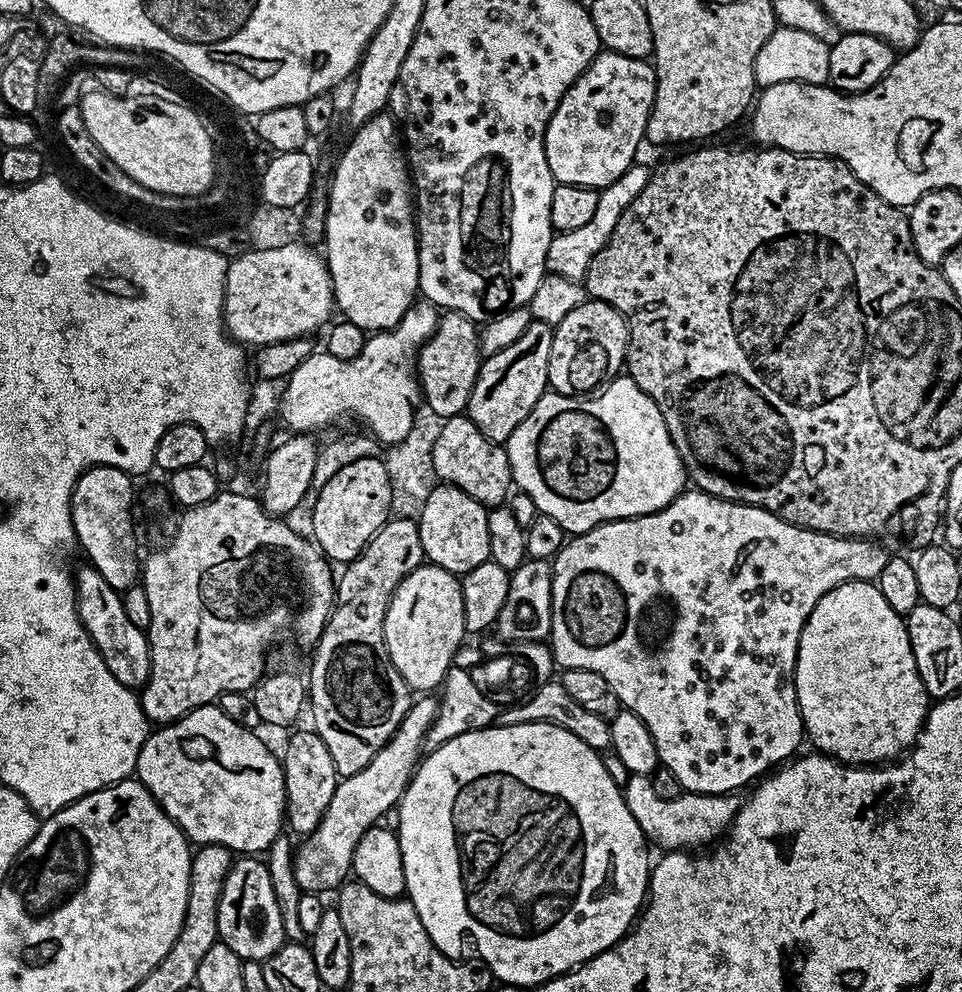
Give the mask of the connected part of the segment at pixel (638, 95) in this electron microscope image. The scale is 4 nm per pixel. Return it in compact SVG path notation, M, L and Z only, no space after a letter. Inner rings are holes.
M601 51L592 64L566 90L558 102L544 135L544 153L550 174L557 184L573 184L601 190L610 186L637 159L636 151L646 140L648 111L656 97L656 69L648 60L626 58L617 52Z

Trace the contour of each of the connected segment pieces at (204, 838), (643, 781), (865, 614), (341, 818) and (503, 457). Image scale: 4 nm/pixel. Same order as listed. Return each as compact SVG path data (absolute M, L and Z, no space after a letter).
M215 703L187 712L181 720L157 727L138 754L135 779L150 790L161 810L196 846L221 844L234 854L267 853L286 820L283 763L256 737L250 728L238 726Z
M629 775L628 783L623 785L622 791L630 814L634 814L634 822L638 822L644 832L645 841L653 845L656 843L660 850L688 850L693 847L691 844L706 846L710 840L723 837L742 803L741 797L736 794L711 796L686 791L681 791L680 796L673 800L660 800L660 792L652 782L647 776Z
M849 580L846 584L839 584L830 590L814 606L810 618L804 624L800 635L800 645L796 651L796 701L800 707L800 717L804 723L807 739L812 739L812 744L817 753L831 756L841 764L853 766L880 766L885 762L895 761L903 757L916 743L916 736L924 728L924 720L928 716L930 697L922 678L918 674L918 666L914 662L914 650L910 646L908 626L903 615L895 613L890 608L889 602L882 596L875 583L866 580Z
M424 694L413 699L406 718L402 718L386 746L382 746L358 774L350 774L337 783L334 798L330 798L330 806L326 806L326 814L322 814L322 822L299 841L300 846L298 844L292 857L293 874L301 893L325 894L331 888L339 889L349 879L354 850L362 834L377 827L383 821L380 819L391 808L393 811L404 796L422 759L424 735L430 730L439 708L440 701L435 695Z
M466 414L449 416L443 421L441 433L434 443L433 468L437 481L461 488L489 510L501 507L514 488L507 447L486 438L486 434L482 434L482 430Z

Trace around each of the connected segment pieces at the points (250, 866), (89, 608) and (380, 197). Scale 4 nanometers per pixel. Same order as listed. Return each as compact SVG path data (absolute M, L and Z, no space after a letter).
M240 858L226 874L222 898L218 898L218 940L241 961L259 960L272 955L278 942L285 939L281 911L267 863L260 858Z
M84 566L81 572L75 573L74 579L76 581L76 609L80 615L80 621L84 623L84 628L90 634L94 646L102 654L110 674L114 674L114 678L118 678L118 682L122 682L122 686L133 690L143 689L144 684L150 678L150 646L145 629L134 626L134 622L130 622L124 609L121 593L112 589L98 570L91 566Z
M381 114L370 118L353 132L356 133L352 141L345 146L336 164L336 173L330 176L322 252L328 261L332 298L339 315L354 322L354 326L375 334L396 327L418 296L420 267L416 249L414 188L410 183L406 152L398 135L398 124L391 115Z

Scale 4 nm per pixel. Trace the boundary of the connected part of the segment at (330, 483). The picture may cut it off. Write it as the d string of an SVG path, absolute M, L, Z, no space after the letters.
M364 457L350 462L341 469L333 471L329 479L319 485L318 491L320 493L312 504L314 534L316 535L314 543L329 561L351 562L363 552L377 530L390 519L388 511L390 510L391 486L384 460L381 457Z

